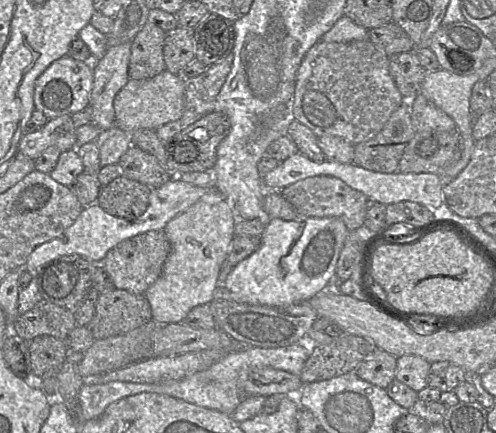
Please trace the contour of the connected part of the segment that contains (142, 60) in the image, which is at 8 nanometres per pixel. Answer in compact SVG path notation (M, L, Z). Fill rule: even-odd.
M149 22L137 33L131 42L129 79L150 79L166 69L163 57L165 34L165 31Z

